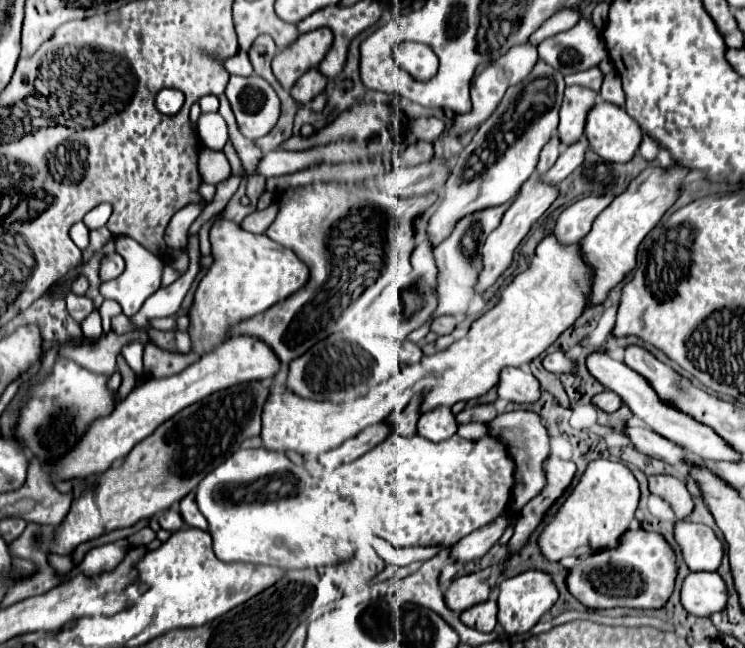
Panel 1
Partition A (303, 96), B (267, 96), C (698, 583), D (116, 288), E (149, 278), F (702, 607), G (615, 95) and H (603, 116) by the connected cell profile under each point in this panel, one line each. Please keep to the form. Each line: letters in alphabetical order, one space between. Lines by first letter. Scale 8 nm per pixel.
A
B
C F
D E
G
H

